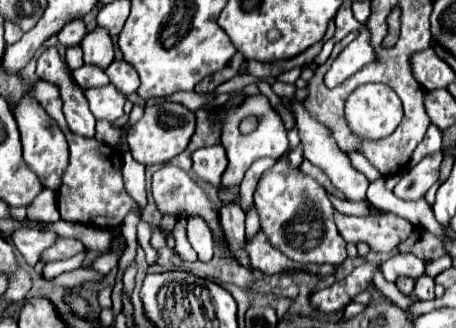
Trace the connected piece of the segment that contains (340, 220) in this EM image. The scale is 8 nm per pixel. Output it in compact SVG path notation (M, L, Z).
M334 212L334 222L346 242L352 242L352 244L366 242L370 250L380 254L396 250L398 244L404 242L414 230L408 220L398 218L394 214L358 218L358 216L346 216L340 212Z

